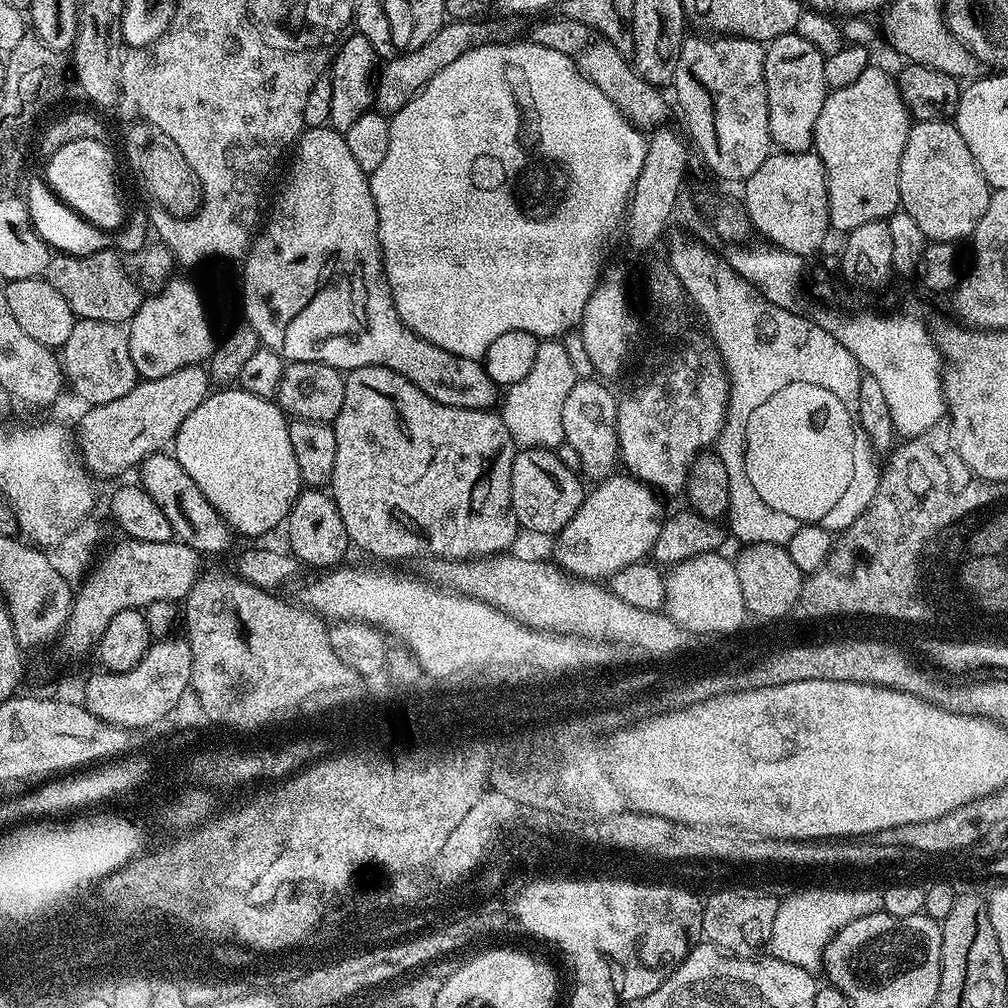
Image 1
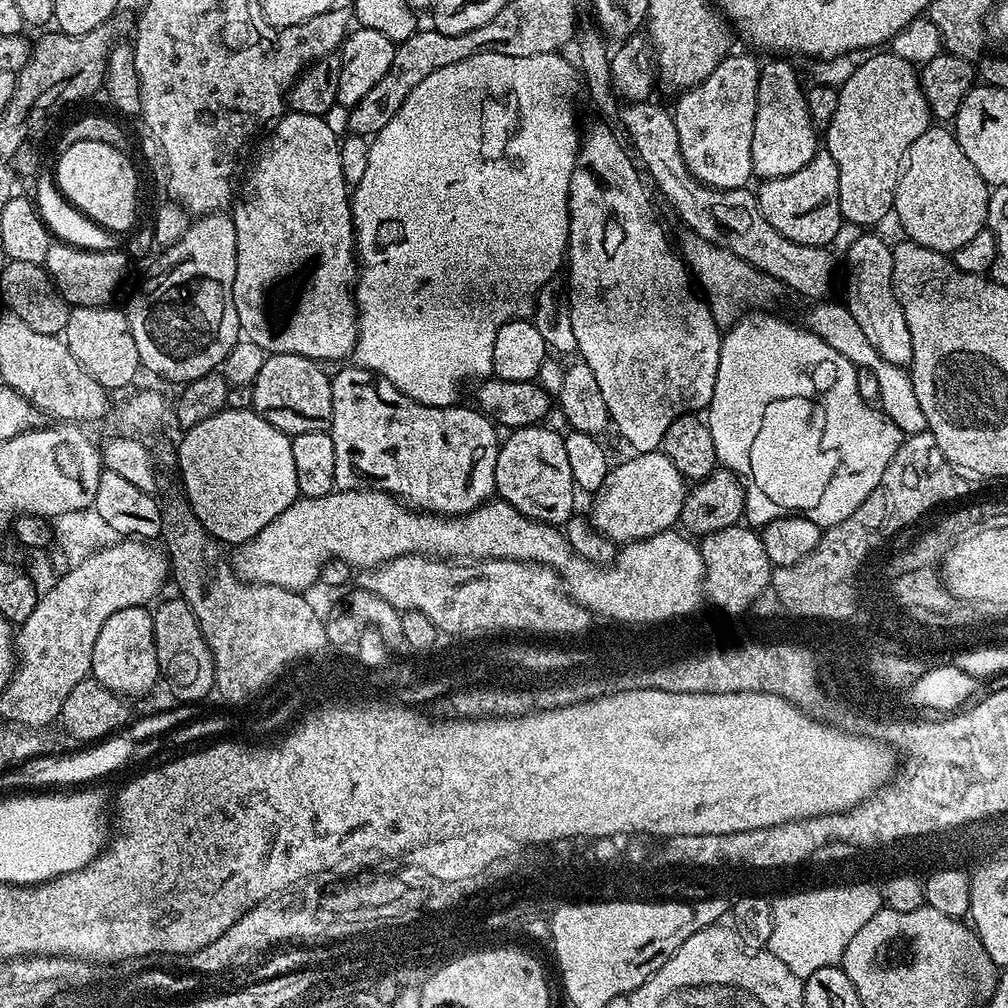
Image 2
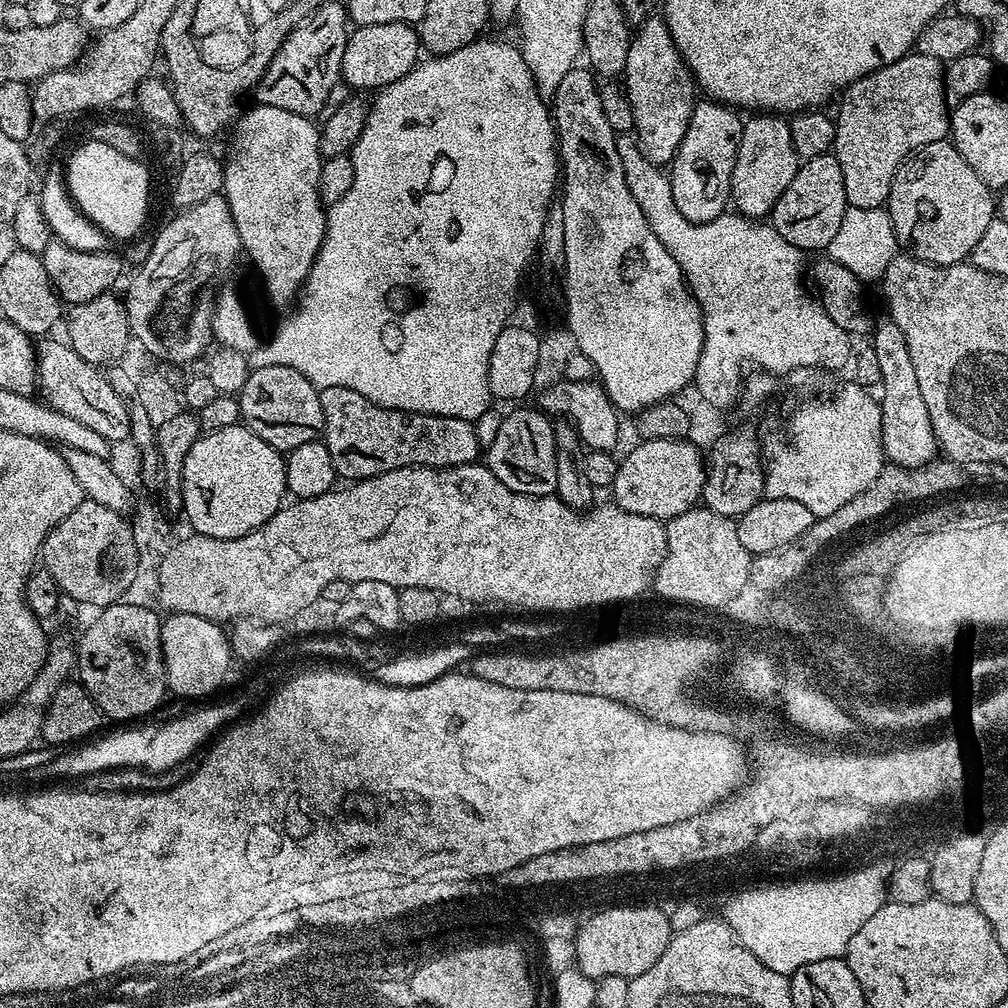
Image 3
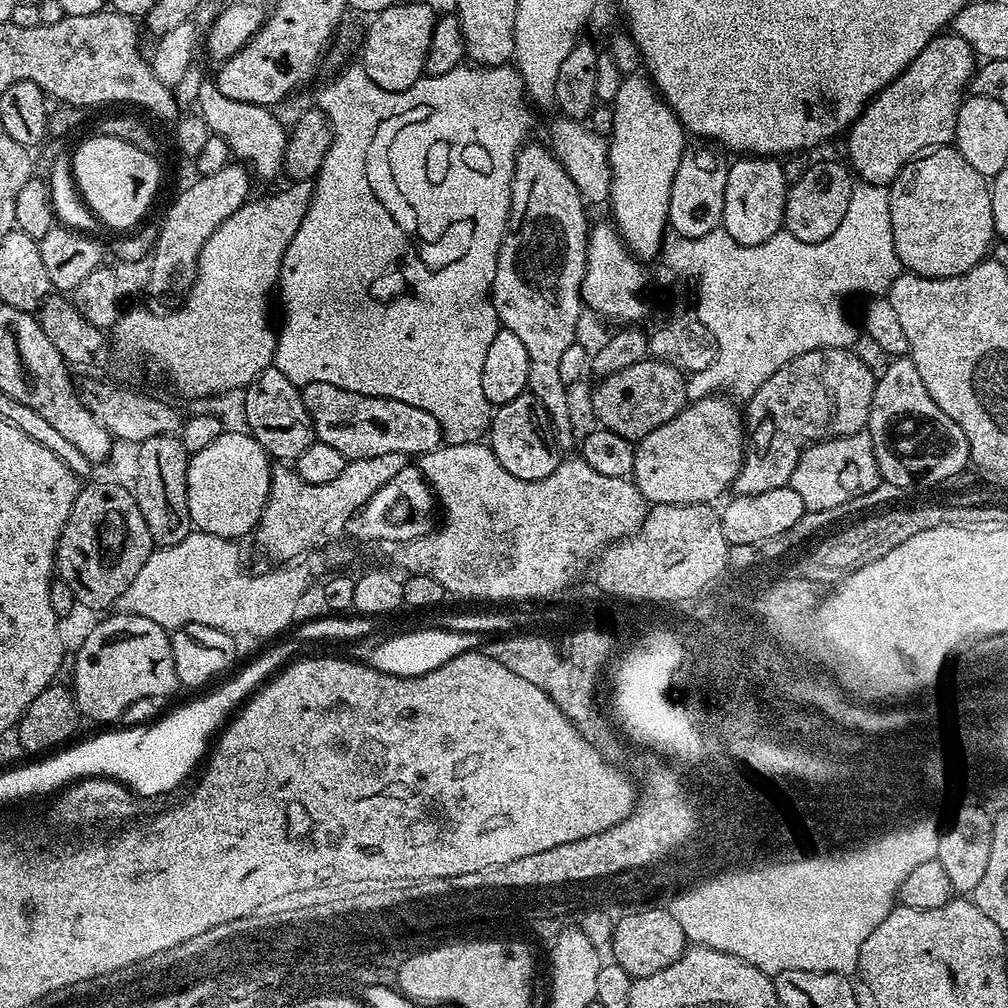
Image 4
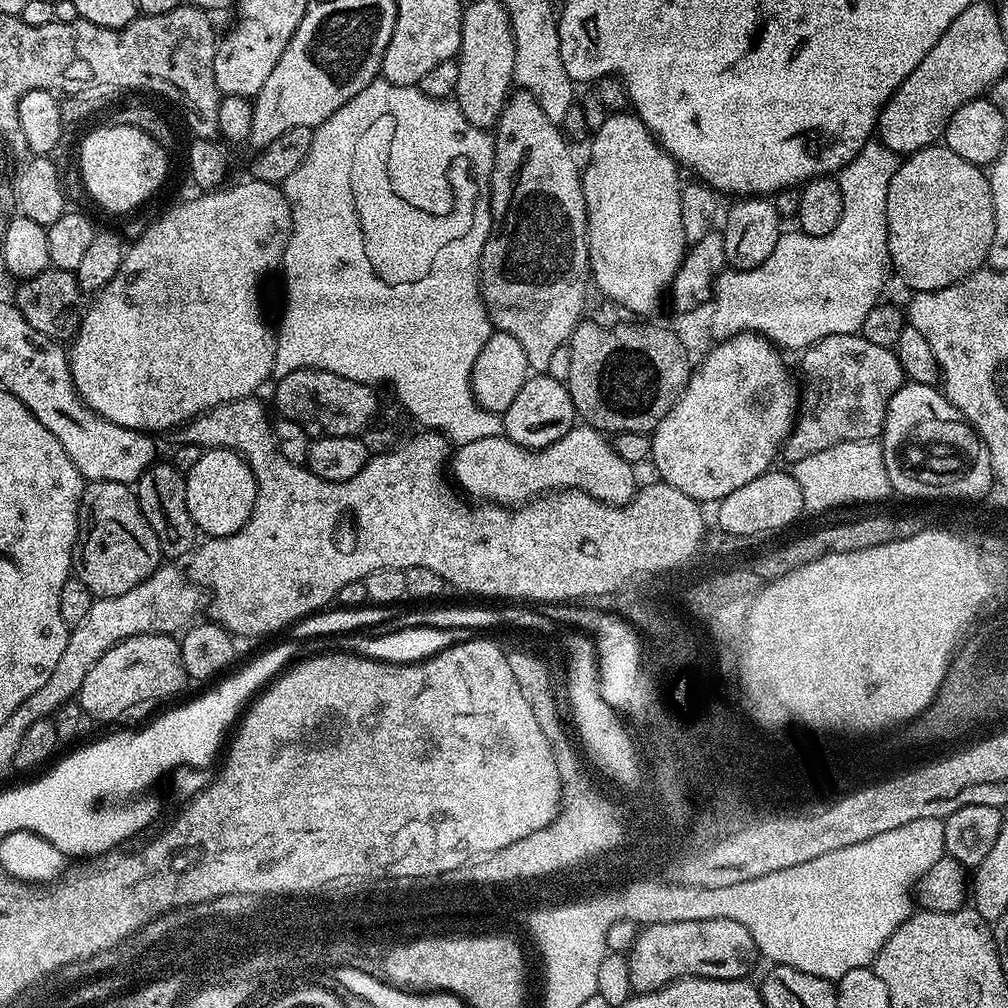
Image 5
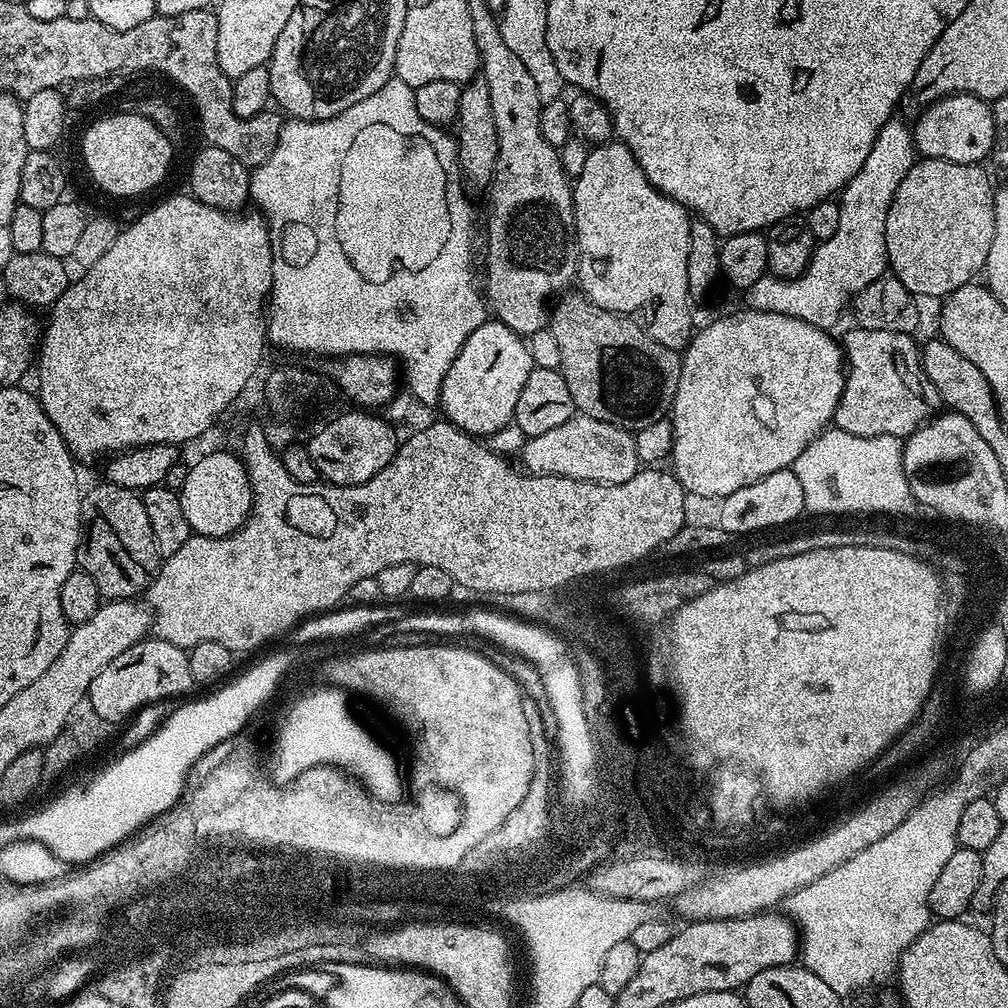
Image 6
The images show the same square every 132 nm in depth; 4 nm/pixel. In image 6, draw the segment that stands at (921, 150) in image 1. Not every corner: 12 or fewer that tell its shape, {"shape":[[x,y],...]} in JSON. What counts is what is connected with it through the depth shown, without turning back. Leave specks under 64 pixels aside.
{"shape":[[917,159],[886,214],[891,275],[943,298],[983,273],[994,183]]}

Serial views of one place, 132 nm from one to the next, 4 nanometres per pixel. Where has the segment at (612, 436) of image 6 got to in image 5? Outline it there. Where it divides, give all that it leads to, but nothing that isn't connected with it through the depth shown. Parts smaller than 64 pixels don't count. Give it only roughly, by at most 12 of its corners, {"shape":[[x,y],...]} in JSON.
{"shape":[[573,426],[539,450],[466,442],[450,472],[473,501],[520,506],[577,488],[623,506],[637,469]]}

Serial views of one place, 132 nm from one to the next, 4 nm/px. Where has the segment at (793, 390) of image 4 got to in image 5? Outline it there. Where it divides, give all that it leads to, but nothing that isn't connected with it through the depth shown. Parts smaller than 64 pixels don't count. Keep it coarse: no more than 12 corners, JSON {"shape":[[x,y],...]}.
{"shape":[[859,334],[803,349],[812,413],[789,462],[876,440],[906,383],[895,351]]}

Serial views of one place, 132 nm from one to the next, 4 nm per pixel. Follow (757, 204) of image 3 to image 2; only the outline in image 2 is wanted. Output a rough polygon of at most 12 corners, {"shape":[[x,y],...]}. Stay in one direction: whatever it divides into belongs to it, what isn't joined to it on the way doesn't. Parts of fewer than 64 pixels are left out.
{"shape":[[791,59],[760,70],[752,170],[773,180],[818,151]]}

